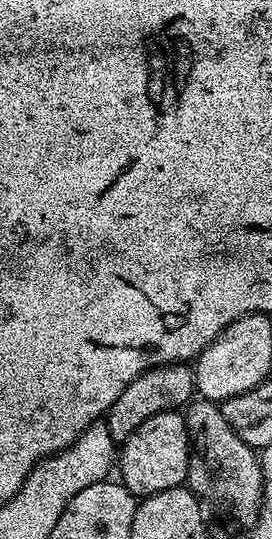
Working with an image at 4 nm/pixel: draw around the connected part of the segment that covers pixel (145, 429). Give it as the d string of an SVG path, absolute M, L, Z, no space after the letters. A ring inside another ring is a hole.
M169 411L150 415L150 419L146 419L146 423L142 423L142 427L138 427L138 431L130 434L119 446L119 480L137 499L149 497L158 491L170 491L188 480L189 452L188 428L183 412Z

